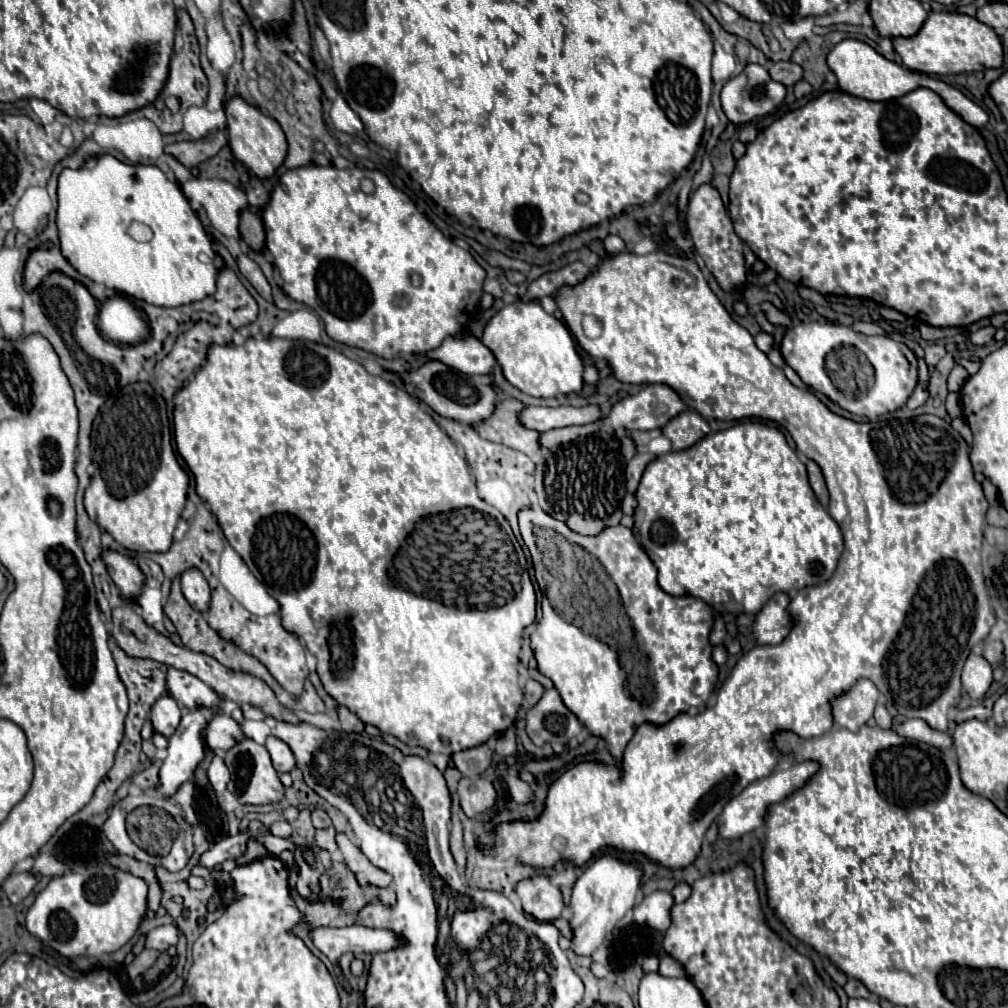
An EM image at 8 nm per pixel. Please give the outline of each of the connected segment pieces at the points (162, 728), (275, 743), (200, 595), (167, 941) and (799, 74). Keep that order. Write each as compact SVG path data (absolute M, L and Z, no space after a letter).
M163 694L151 708L149 714L151 722L153 722L153 730L163 734L165 738L169 738L181 720L181 708L177 704L177 700L171 694Z
M269 736L265 746L271 754L271 760L273 760L273 766L277 772L291 772L295 768L295 758L291 754L291 748L283 740Z
M187 570L181 574L181 590L187 602L197 612L207 612L209 608L209 586L199 570Z
M175 924L153 928L153 930L145 936L145 948L151 948L151 950L167 950L169 946L175 946L175 944L177 944Z
M773 62L769 66L769 74L773 80L777 80L785 86L793 86L795 82L799 82L803 78L803 70L795 62Z

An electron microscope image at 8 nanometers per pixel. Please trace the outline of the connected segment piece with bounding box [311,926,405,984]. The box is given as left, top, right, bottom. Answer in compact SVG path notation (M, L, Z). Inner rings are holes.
M349 926L349 928L311 928L313 944L329 956L333 962L338 981L343 984L344 976L338 965L343 952L389 952L405 944L405 938L393 930L367 928L367 926Z

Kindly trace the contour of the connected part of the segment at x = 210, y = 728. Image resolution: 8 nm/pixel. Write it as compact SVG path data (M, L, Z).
M223 712L215 714L205 726L205 744L211 750L227 752L231 746L235 746L235 742L239 742L239 738L243 738L241 726Z

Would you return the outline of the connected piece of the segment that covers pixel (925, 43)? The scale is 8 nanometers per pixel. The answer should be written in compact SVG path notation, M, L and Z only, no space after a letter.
M931 12L915 36L893 38L893 48L907 68L923 74L961 74L1001 68L1003 64L1003 48L993 28L973 16L957 12Z

